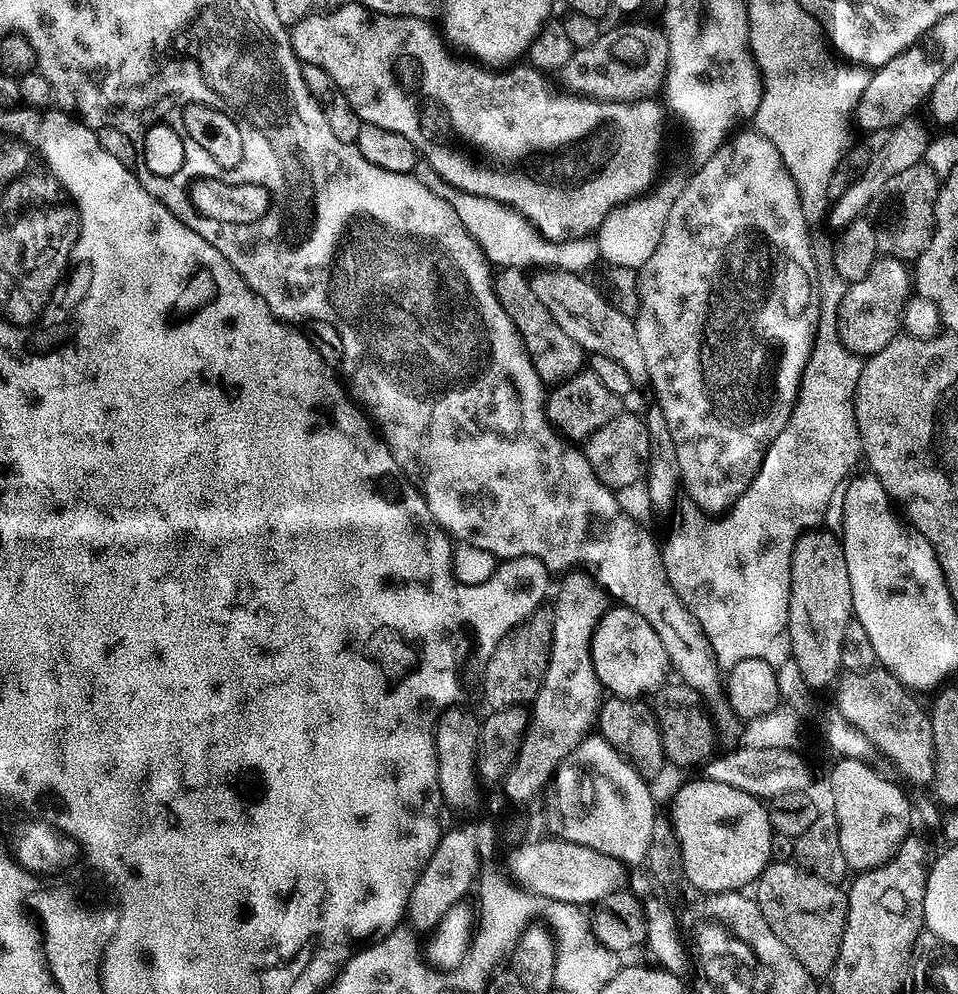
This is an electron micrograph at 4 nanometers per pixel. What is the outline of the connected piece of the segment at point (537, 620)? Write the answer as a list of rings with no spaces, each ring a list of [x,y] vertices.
[[[537,614],[515,628],[498,645],[484,672],[482,693],[489,709],[519,708],[535,701],[546,678],[546,666],[552,649],[552,621],[547,615]]]

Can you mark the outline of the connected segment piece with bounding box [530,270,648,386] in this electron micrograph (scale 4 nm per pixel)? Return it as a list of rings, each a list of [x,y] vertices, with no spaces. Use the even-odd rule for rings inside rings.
[[[542,270],[536,277],[531,277],[530,283],[542,304],[550,310],[554,322],[558,322],[558,326],[562,326],[562,330],[566,330],[566,334],[570,334],[585,353],[614,358],[614,362],[619,362],[626,369],[626,374],[630,374],[630,382],[634,386],[647,385],[646,358],[642,355],[642,342],[638,342],[635,319],[622,314],[622,310],[612,305],[605,293],[603,296],[590,281],[584,279],[588,278],[572,272]]]

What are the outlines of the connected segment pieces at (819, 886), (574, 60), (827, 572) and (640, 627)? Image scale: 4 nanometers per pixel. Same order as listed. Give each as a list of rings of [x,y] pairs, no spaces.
[[[769,862],[755,882],[754,899],[758,910],[762,910],[762,918],[766,918],[766,926],[778,934],[804,969],[813,978],[831,977],[846,926],[848,898],[845,889],[818,878],[799,863]]]
[[[620,24],[617,28],[601,31],[600,36],[593,45],[585,48],[577,48],[576,53],[570,58],[570,62],[562,69],[562,77],[568,82],[567,89],[577,96],[589,96],[592,100],[647,100],[655,97],[656,91],[665,87],[666,81],[669,79],[669,40],[664,34],[663,27],[652,24]]]
[[[822,530],[807,535],[797,545],[792,561],[792,593],[788,599],[788,627],[786,640],[792,643],[790,656],[796,660],[802,678],[812,690],[828,688],[837,683],[842,669],[842,640],[846,638],[846,626],[854,619],[850,574],[846,570],[846,558],[841,541],[833,533]]]
[[[623,606],[611,607],[598,622],[592,639],[592,661],[594,662],[594,674],[598,674],[601,689],[605,693],[621,696],[623,700],[640,700],[647,692],[655,693],[665,687],[669,679],[667,676],[670,676],[666,646],[662,646],[662,638],[654,634],[654,626],[650,626],[650,622],[642,618],[642,614]]]

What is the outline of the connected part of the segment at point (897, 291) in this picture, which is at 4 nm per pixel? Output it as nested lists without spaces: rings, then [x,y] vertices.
[[[891,258],[877,259],[866,278],[849,284],[840,303],[840,338],[849,352],[867,358],[901,335],[904,310],[913,292],[914,276],[909,265]]]

